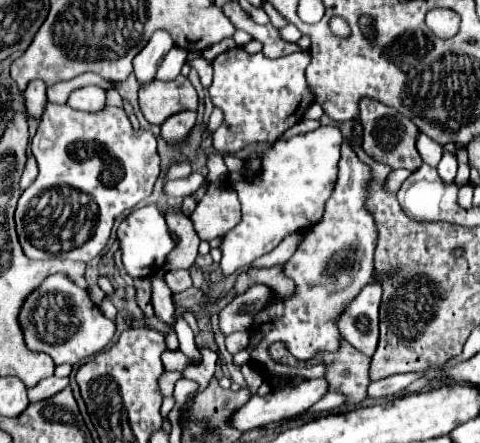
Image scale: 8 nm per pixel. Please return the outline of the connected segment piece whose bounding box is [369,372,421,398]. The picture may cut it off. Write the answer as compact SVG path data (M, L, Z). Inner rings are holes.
M417 372L417 374L393 374L393 376L387 376L387 378L383 378L383 380L371 382L371 386L369 386L369 396L371 396L371 398L393 396L393 394L397 394L399 390L403 390L405 386L409 386L411 382L415 382L417 378L421 378L421 372Z

